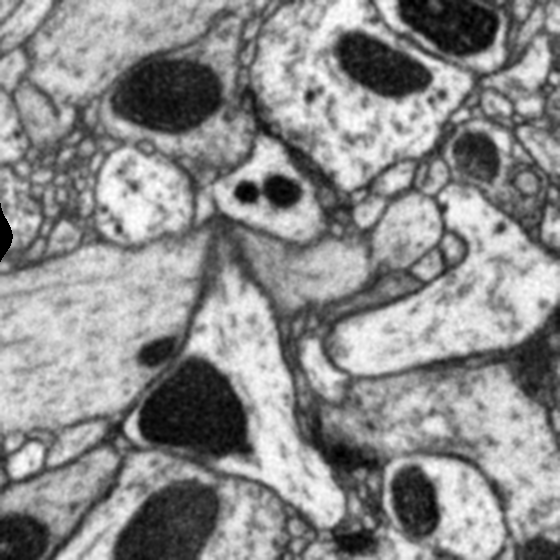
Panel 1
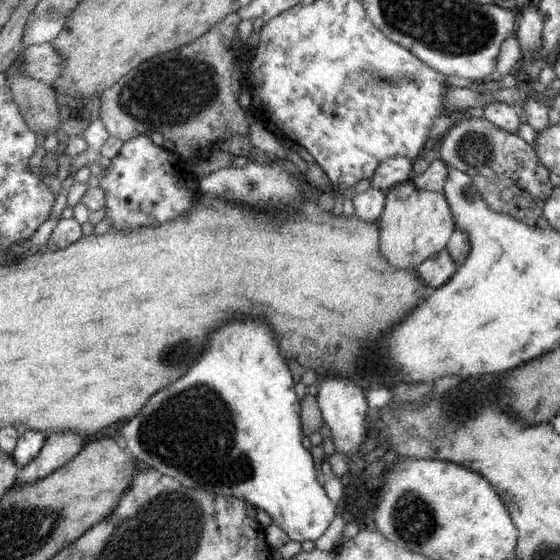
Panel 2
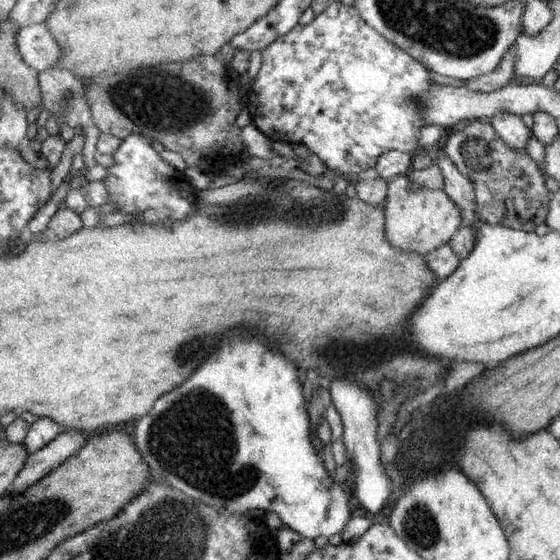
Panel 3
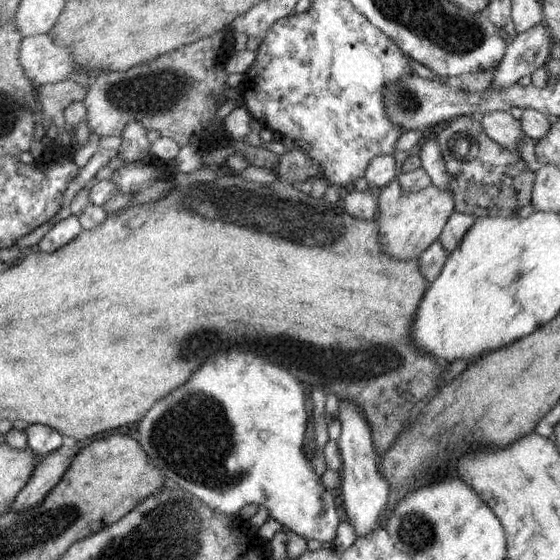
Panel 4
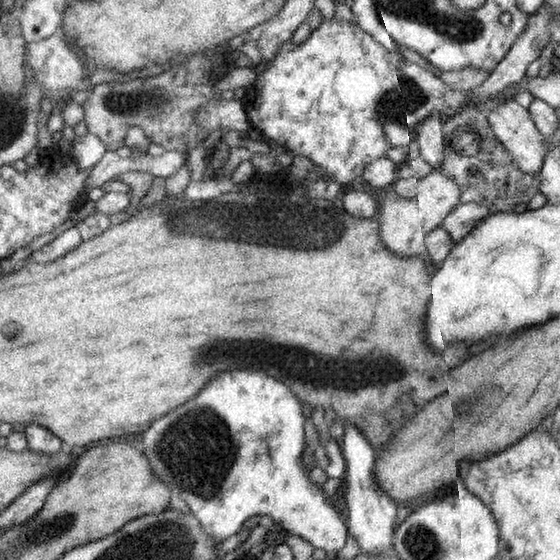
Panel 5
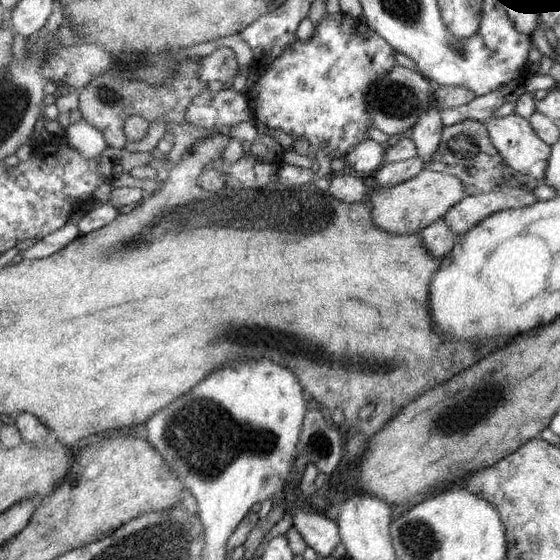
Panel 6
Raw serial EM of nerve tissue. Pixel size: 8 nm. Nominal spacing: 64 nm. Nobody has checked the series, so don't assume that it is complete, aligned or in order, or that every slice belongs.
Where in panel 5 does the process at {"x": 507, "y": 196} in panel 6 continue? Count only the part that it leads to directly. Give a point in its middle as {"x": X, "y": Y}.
{"x": 467, "y": 216}

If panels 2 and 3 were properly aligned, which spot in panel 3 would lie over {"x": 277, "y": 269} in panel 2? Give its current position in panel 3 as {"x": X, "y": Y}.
{"x": 281, "y": 263}

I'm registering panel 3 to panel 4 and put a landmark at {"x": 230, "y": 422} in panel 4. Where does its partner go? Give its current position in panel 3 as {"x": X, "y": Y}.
{"x": 232, "y": 427}

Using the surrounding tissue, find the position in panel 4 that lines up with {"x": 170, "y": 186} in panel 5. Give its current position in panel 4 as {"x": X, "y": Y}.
{"x": 164, "y": 170}

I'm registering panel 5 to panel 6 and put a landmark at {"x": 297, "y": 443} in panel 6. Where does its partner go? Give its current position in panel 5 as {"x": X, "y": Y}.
{"x": 295, "y": 452}

